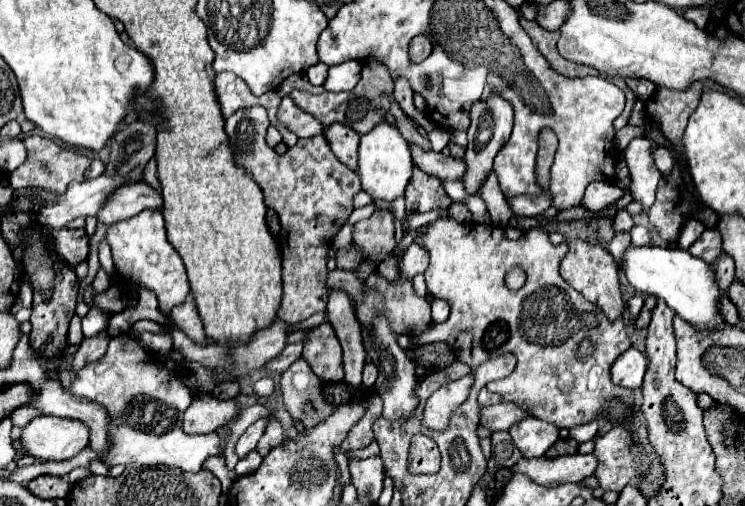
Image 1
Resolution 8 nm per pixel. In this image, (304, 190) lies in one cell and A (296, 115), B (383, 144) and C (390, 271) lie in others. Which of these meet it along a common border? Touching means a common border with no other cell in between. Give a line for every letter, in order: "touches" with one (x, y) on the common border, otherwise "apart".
A: touches (310, 137)
B: touches (359, 179)
C: apart

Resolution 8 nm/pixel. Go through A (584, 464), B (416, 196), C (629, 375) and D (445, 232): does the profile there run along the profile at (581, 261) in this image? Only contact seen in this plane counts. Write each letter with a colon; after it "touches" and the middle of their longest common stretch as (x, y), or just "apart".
A: apart
B: apart
C: apart
D: touches (580, 291)

